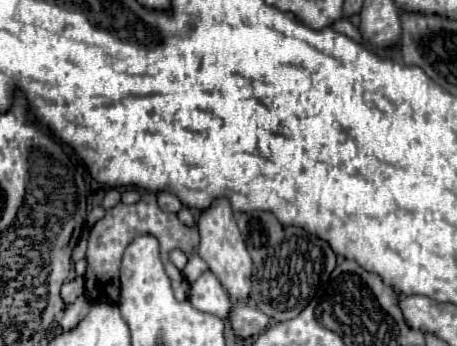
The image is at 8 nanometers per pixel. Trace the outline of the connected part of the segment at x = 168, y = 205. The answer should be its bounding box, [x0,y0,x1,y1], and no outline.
[158,192,182,212]

